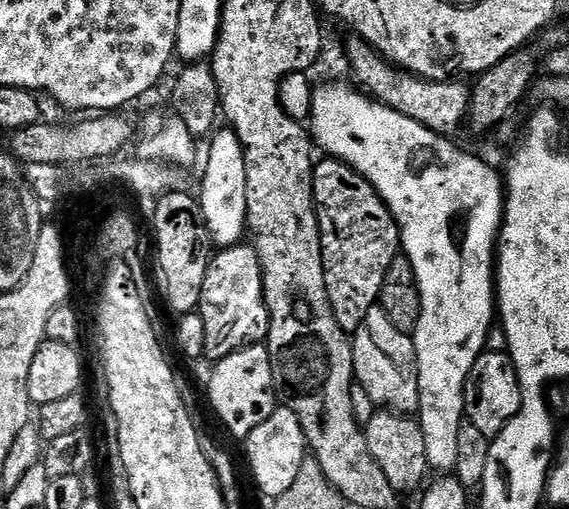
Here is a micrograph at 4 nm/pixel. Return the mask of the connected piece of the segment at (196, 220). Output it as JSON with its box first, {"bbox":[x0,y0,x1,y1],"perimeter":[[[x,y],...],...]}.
{"bbox":[154,188,213,316],"perimeter":[[[176,188],[162,195],[154,204],[155,206],[155,262],[159,265],[159,282],[157,278],[157,290],[161,295],[162,301],[165,303],[167,301],[167,306],[172,310],[175,316],[181,314],[190,314],[192,312],[198,311],[199,301],[201,300],[201,284],[205,284],[205,272],[209,268],[213,257],[213,243],[211,240],[211,233],[207,227],[207,221],[203,215],[203,206],[199,202],[198,197],[194,193],[192,194],[182,194],[182,189]]]}

